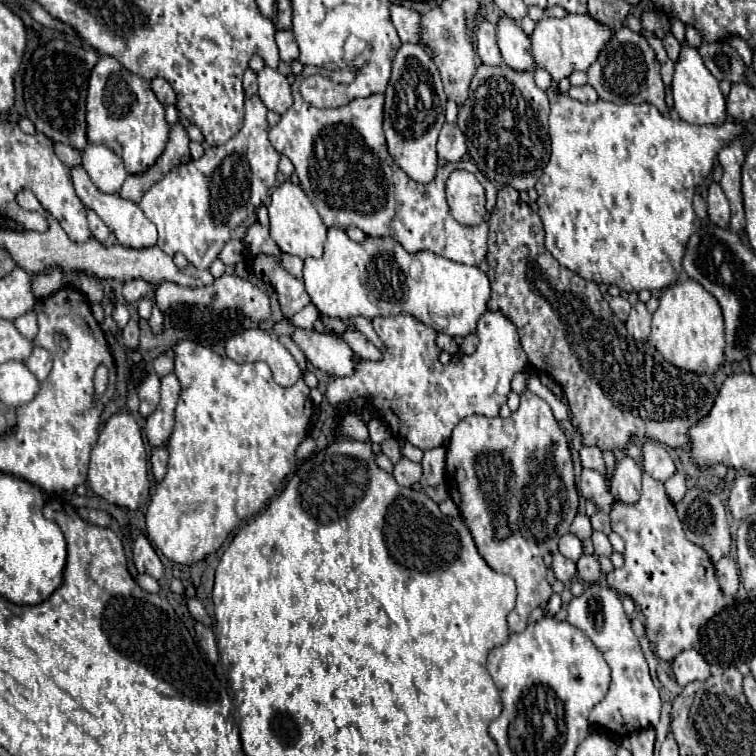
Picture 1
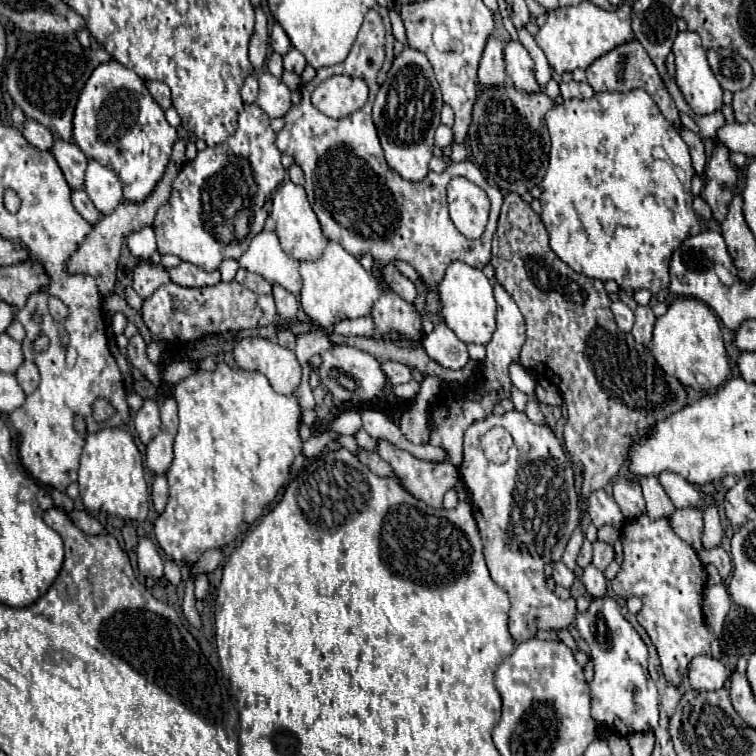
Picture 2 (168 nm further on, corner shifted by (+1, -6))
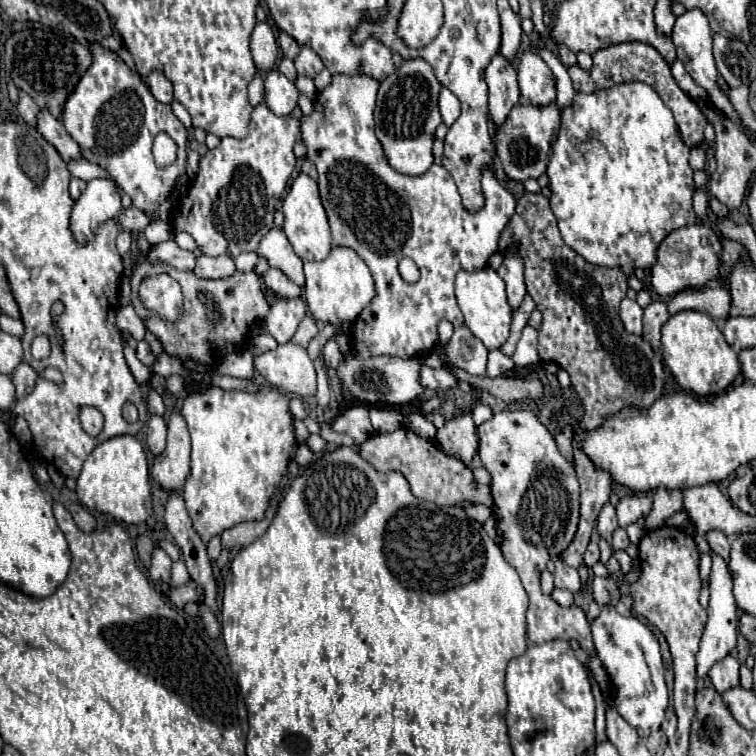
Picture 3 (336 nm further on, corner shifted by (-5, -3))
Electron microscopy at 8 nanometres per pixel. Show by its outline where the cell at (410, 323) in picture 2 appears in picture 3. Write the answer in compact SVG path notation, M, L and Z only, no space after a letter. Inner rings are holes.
M358 73L358 75L332 75L332 83L316 95L314 111L312 111L310 115L304 115L304 117L300 119L300 133L302 133L302 143L304 143L306 149L308 149L308 155L306 155L306 157L308 157L308 159L316 165L316 169L318 169L318 189L320 189L320 199L322 199L324 211L326 211L326 215L328 215L328 223L330 223L330 231L332 231L332 243L334 243L334 245L352 247L352 249L364 259L364 263L368 265L368 269L370 269L370 273L372 273L372 277L374 277L374 283L376 283L376 297L370 301L370 305L358 315L358 319L356 319L356 321L352 323L352 327L350 327L350 335L352 335L352 343L354 343L354 353L356 353L356 355L422 357L422 355L430 353L430 351L436 347L436 343L438 343L438 331L436 331L436 327L438 327L438 323L440 323L442 319L450 321L454 327L464 325L464 317L462 317L462 313L460 313L460 309L458 309L458 305L456 305L456 297L454 297L454 277L456 277L456 273L458 273L460 269L478 271L478 269L482 269L482 267L488 265L488 257L490 257L492 253L498 251L498 235L502 233L502 229L504 229L504 225L510 221L510 217L514 215L514 205L516 205L516 201L514 201L512 193L508 193L508 191L496 181L494 173L492 173L488 167L482 169L482 187L486 187L486 205L484 205L482 211L478 211L478 213L468 213L468 211L462 207L462 199L460 199L460 195L458 195L456 183L454 183L452 175L450 175L442 165L432 165L432 167L430 167L424 175L420 175L420 177L402 175L402 173L398 173L396 169L392 169L390 163L388 163L388 159L386 159L386 155L384 155L384 149L382 149L382 145L380 145L376 133L374 133L374 117L372 117L372 111L374 111L378 87L380 87L380 83L378 83L374 77L366 75L366 73ZM402 257L412 257L412 261L418 265L418 269L420 269L420 281L418 281L418 283L408 285L408 283L402 281L402 277L400 277L400 273L398 273L398 269L396 269L396 267L398 267L398 261L400 261Z

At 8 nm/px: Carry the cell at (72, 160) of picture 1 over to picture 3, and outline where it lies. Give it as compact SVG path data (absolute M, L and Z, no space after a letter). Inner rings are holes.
M20 91L20 101L18 101L18 113L20 117L26 121L26 125L30 125L32 129L36 129L38 125L38 113L40 113L40 107L24 93Z

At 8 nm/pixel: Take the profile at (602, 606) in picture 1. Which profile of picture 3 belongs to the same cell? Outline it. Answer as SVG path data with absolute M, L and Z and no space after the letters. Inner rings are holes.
M612 605L602 607L602 613L592 621L592 637L608 677L614 687L612 707L628 721L642 739L660 729L668 707L668 689L664 683L664 667L660 659L658 639L636 617L620 615Z

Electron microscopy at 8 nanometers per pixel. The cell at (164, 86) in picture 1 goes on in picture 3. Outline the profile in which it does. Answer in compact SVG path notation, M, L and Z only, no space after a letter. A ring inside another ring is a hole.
M160 71L150 73L150 77L148 77L148 87L150 87L152 95L154 95L160 103L172 103L172 101L174 101L172 83L170 83Z

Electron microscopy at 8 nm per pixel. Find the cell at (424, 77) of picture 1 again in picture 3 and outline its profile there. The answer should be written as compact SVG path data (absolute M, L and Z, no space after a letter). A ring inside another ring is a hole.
M406 59L402 61L400 69L386 77L378 89L378 101L374 109L376 121L376 137L384 147L384 155L388 163L410 177L424 175L432 161L432 143L436 127L442 123L440 109L438 109L438 95L442 83L436 79L430 63L424 59Z

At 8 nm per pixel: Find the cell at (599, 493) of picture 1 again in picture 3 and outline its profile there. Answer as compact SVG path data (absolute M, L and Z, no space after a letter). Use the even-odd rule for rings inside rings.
M606 503L606 505L602 507L600 515L598 515L598 533L600 533L600 537L604 537L604 539L610 541L610 535L612 535L612 531L614 531L616 527L618 527L616 511L614 511L614 507L612 507L610 503Z

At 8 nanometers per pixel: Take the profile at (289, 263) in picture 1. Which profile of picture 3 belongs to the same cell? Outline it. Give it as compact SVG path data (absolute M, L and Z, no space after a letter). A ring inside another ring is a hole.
M272 227L260 241L256 249L258 257L266 259L270 267L280 269L290 281L294 281L300 289L304 289L304 271L302 271L302 259L294 253L290 247L290 241L286 239L284 231L278 227Z

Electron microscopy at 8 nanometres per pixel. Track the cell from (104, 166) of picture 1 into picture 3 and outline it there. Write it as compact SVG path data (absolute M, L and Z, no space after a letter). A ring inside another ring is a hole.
M92 179L86 191L74 203L72 209L72 233L78 243L86 243L94 237L100 223L116 219L122 209L122 197L112 179Z

